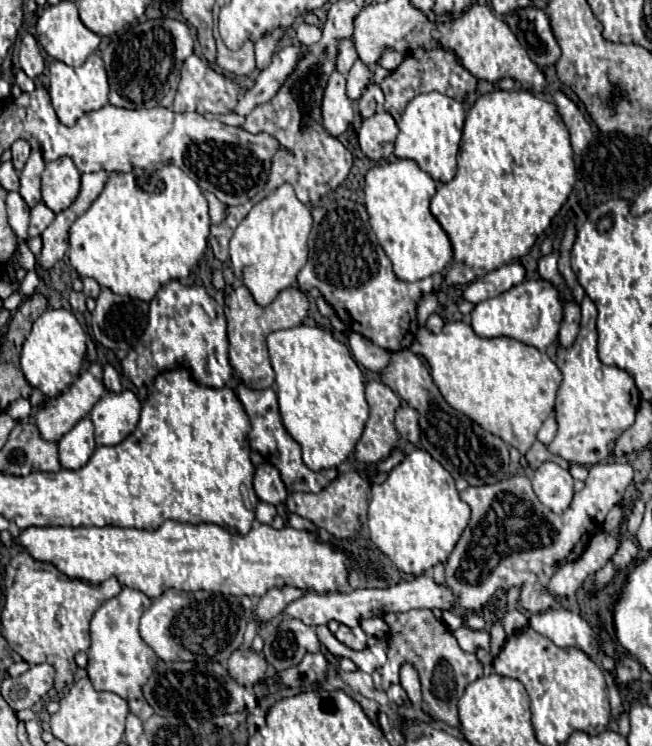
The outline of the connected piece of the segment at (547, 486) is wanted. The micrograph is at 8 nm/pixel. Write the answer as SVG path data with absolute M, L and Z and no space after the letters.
M552 461L542 463L536 469L534 479L532 479L534 493L554 513L564 513L568 509L574 495L572 483L574 483L572 475Z

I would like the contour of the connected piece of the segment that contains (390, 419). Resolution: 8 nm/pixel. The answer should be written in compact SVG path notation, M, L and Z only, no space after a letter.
M380 380L366 384L365 396L370 405L370 419L364 427L360 441L356 443L356 459L360 463L384 461L398 445L398 433L394 429L394 411L400 407L400 397Z

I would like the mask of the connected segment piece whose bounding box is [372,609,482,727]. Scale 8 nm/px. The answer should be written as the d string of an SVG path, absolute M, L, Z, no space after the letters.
M412 609L406 613L386 613L382 619L389 626L390 649L387 651L387 662L372 673L374 686L387 691L390 685L399 683L400 668L406 661L412 661L414 669L420 675L424 701L422 709L448 725L458 727L458 709L456 701L462 697L466 685L482 677L482 663L476 653L466 653L460 649L456 637L448 627L436 619L429 609Z

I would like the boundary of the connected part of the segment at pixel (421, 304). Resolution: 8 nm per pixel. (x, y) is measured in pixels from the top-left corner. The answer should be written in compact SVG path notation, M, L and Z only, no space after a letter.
M430 293L430 295L424 295L420 301L418 301L418 323L424 325L428 315L434 313L434 309L438 307L438 299L436 299L436 293Z

